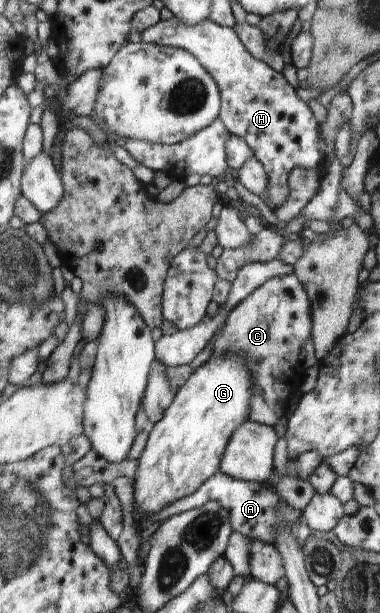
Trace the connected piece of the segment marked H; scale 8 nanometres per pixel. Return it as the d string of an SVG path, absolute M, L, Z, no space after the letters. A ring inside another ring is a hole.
M179 18L160 20L141 33L147 44L167 45L194 53L215 79L221 104L218 118L230 134L240 136L253 150L267 174L267 192L259 198L271 210L283 206L289 198L289 173L296 166L321 172L319 152L319 122L309 106L297 98L295 88L281 72L272 69L265 61L254 57L239 40L231 27L203 20L199 24L183 24Z

